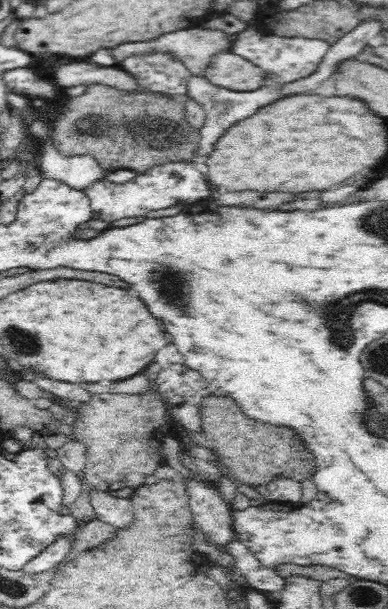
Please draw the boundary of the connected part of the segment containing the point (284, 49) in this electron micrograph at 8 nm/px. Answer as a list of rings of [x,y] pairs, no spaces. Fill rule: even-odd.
[[[246,29],[238,35],[234,41],[234,53],[256,63],[264,73],[270,75],[270,79],[278,83],[292,83],[298,79],[304,79],[312,73],[316,73],[318,65],[330,50],[330,43],[322,39],[307,39],[304,37],[276,37],[276,35],[262,35],[254,29]]]

